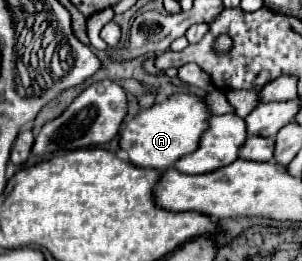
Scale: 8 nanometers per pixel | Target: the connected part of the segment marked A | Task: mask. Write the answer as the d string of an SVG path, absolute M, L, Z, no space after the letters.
M187 93L171 95L161 103L155 103L153 107L143 109L139 115L127 121L121 129L119 147L127 151L129 163L133 163L135 167L163 171L171 167L179 157L197 149L199 137L207 129L207 119L209 119L209 113L201 97L187 95Z

